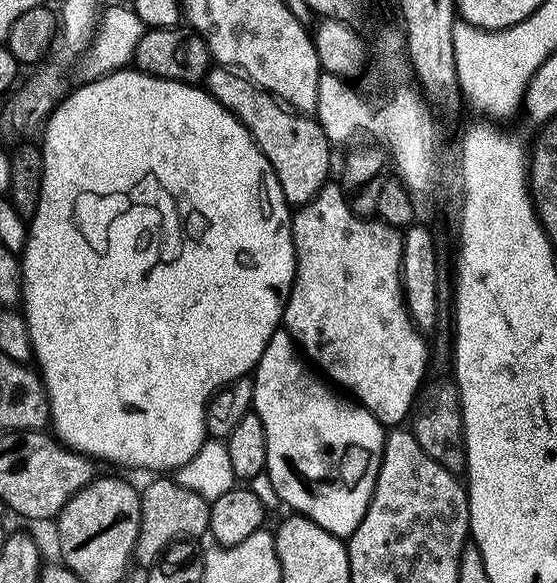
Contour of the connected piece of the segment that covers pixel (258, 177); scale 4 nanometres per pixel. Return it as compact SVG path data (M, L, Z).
M135 67L119 69L94 81L85 81L77 84L76 87L77 89L73 93L71 90L53 108L46 121L48 126L44 129L44 141L42 140L44 151L42 191L38 199L36 213L30 219L30 224L28 225L28 238L24 244L24 251L20 262L22 275L24 276L22 312L24 314L24 322L28 324L28 330L30 331L34 361L43 380L44 390L48 393L48 406L52 409L50 425L61 445L68 446L75 453L83 453L85 457L91 457L97 462L109 461L112 465L125 465L128 469L174 471L178 467L182 467L182 463L194 459L196 452L203 447L206 440L204 409L208 405L208 400L212 398L213 393L240 377L249 376L255 370L257 363L262 359L262 351L266 351L266 343L270 343L270 339L276 334L277 329L281 328L284 319L284 304L288 302L288 292L292 289L292 280L296 277L296 252L292 242L292 213L290 212L288 200L284 197L282 187L278 183L278 179L274 175L270 176L272 165L266 159L263 151L256 145L256 142L253 141L252 136L248 134L248 128L229 109L222 108L203 88L196 85L184 85L180 81L167 81L161 77L152 77L148 73L141 73Z

